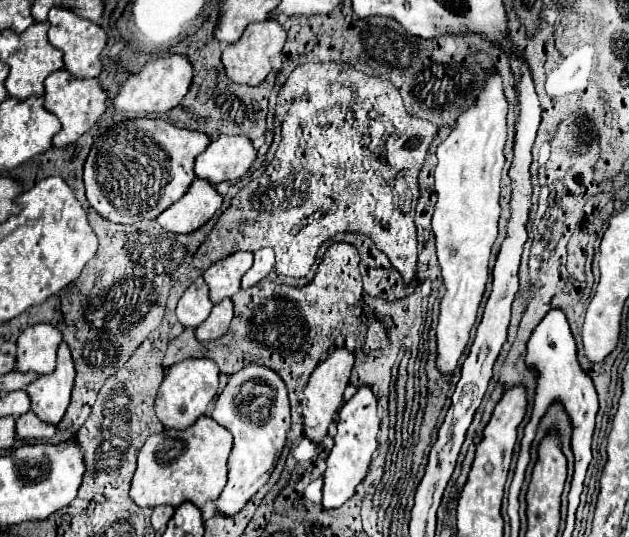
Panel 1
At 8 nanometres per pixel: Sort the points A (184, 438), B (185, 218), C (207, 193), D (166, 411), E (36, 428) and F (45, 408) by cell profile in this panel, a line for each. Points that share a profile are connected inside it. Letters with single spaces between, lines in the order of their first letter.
A
B C
D
E
F

